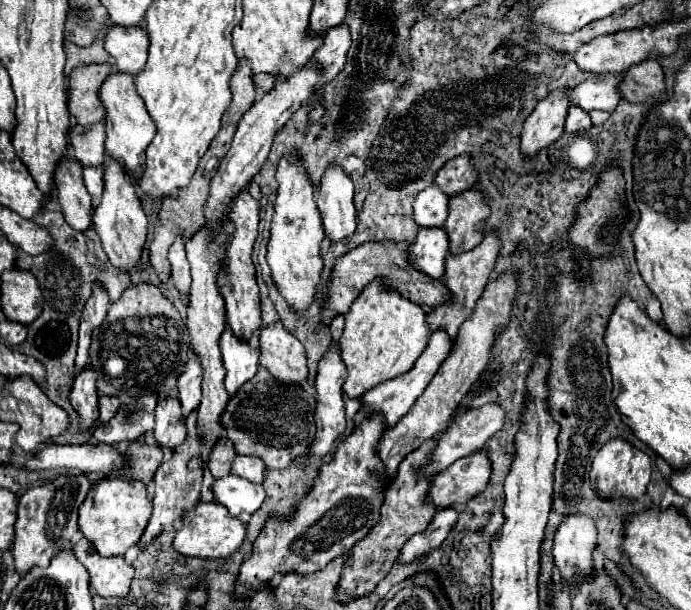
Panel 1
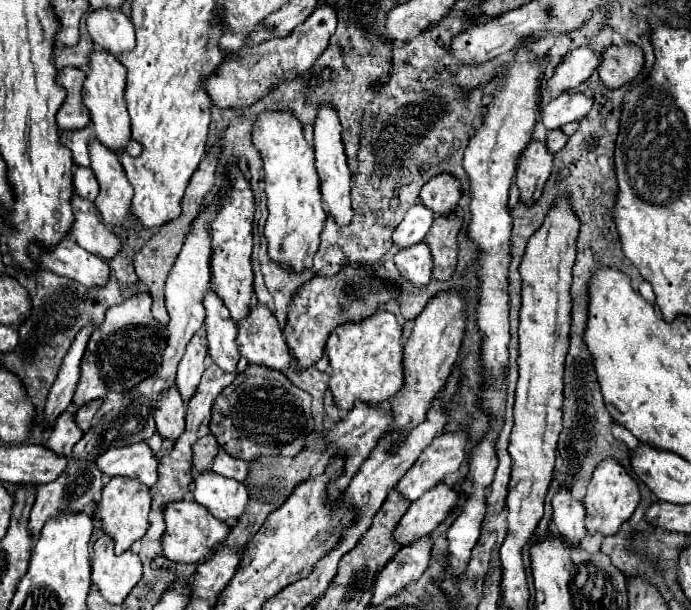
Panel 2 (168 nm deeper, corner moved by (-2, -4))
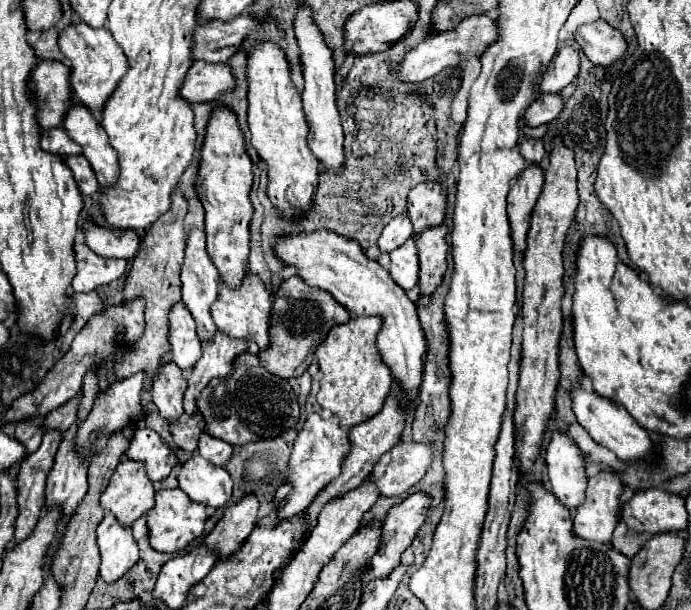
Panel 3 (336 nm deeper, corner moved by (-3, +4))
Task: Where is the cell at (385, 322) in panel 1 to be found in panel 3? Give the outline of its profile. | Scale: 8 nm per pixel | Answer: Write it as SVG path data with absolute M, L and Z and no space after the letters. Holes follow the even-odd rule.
M350 318L346 324L334 326L326 340L316 348L314 358L322 372L318 404L332 410L338 416L342 428L352 428L374 414L384 406L384 400L392 388L390 368L380 360L376 348L376 336L382 326L382 318Z

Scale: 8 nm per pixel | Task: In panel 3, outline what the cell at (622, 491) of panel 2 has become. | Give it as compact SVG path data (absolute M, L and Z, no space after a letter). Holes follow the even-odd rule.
M608 470L588 478L586 500L576 508L574 516L574 536L608 544L618 524L618 496L624 492L622 488L624 486L618 476Z

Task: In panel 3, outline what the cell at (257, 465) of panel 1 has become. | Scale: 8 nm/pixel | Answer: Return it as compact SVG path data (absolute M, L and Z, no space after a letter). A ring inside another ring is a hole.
M204 432L198 438L198 452L200 452L202 458L210 460L212 464L224 466L232 456L232 446L228 442L224 442L224 440L218 440L218 438Z

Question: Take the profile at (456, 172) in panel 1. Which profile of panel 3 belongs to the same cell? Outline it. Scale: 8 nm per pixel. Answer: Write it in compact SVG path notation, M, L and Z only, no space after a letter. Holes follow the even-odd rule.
M424 182L410 190L408 194L408 216L414 224L414 238L434 226L444 222L446 192L438 182Z

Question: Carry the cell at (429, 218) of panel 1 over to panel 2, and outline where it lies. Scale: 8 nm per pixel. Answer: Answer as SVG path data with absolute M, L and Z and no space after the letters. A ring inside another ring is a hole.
M421 202L415 204L413 208L409 208L409 212L405 214L403 222L395 228L393 232L393 242L399 246L399 248L407 248L407 246L413 246L417 242L421 242L431 224L435 220L435 214L429 212L429 208L425 208Z

